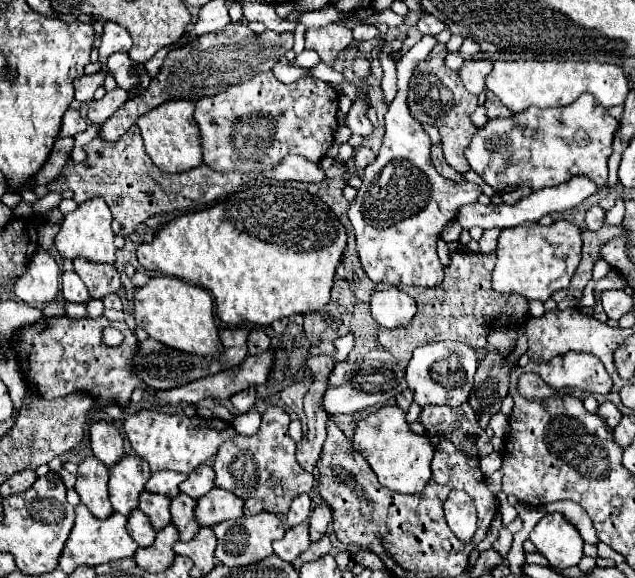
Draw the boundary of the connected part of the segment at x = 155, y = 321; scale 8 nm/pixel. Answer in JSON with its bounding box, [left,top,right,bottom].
[132,278,224,358]

